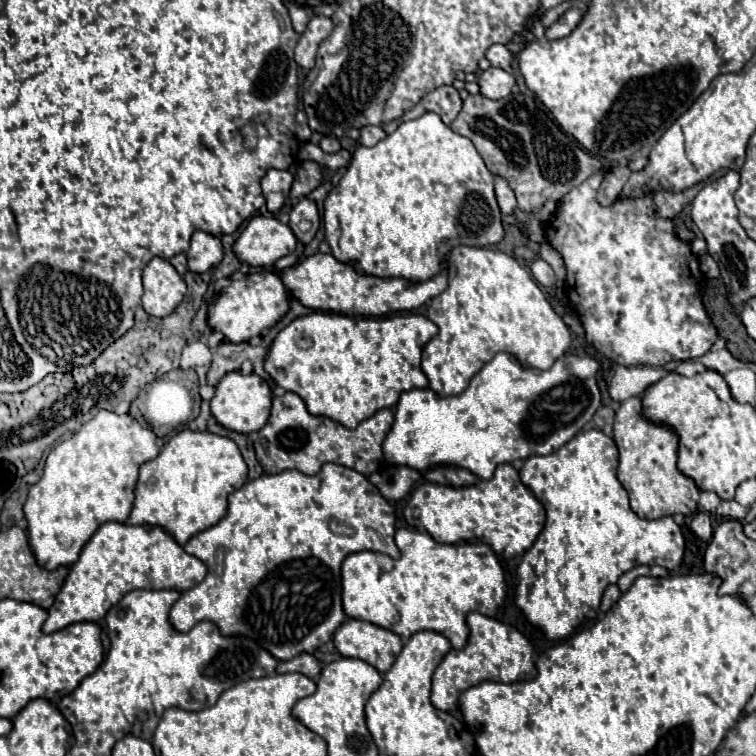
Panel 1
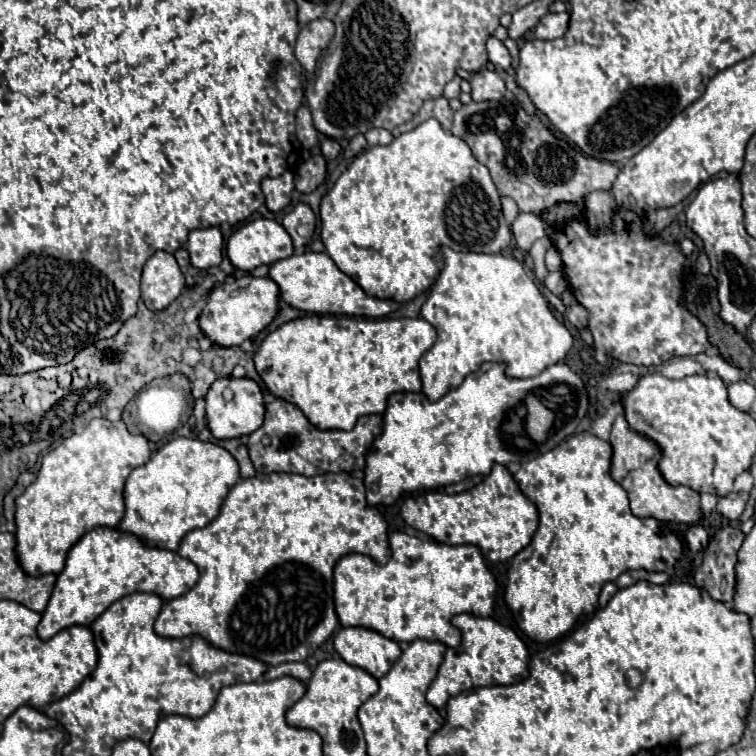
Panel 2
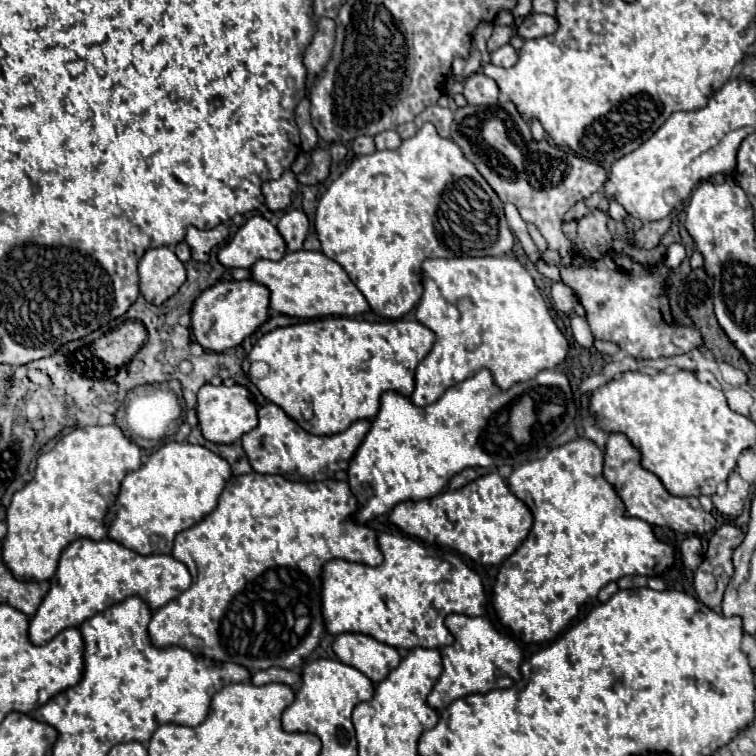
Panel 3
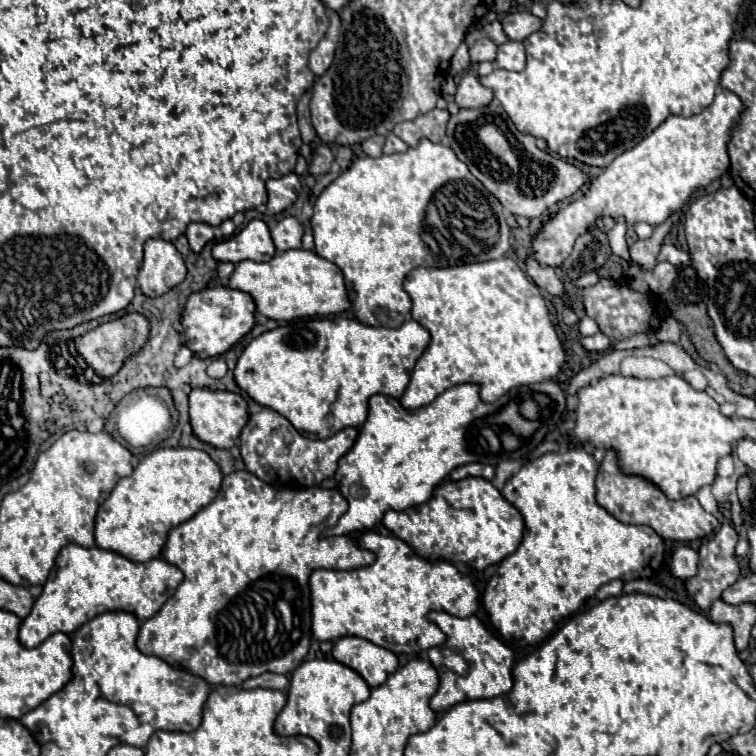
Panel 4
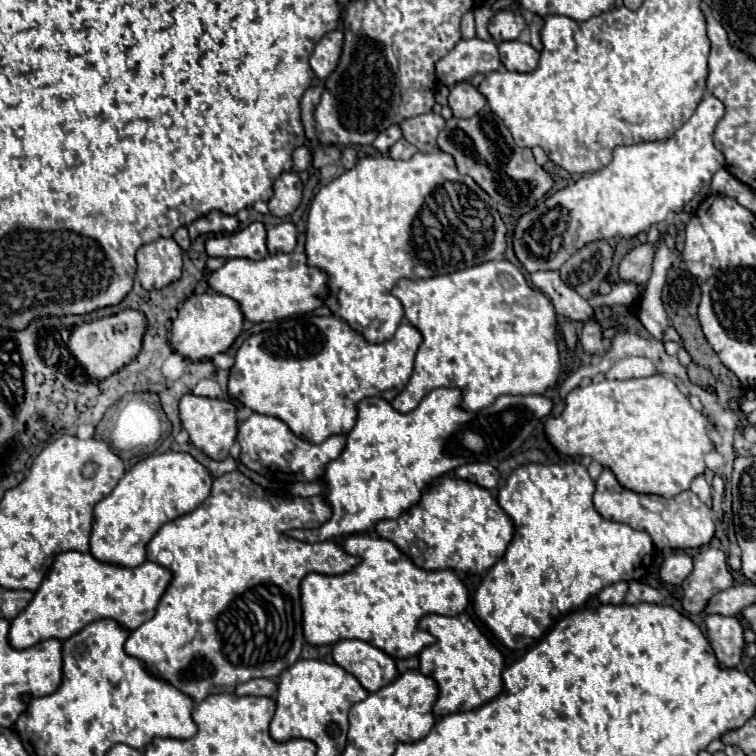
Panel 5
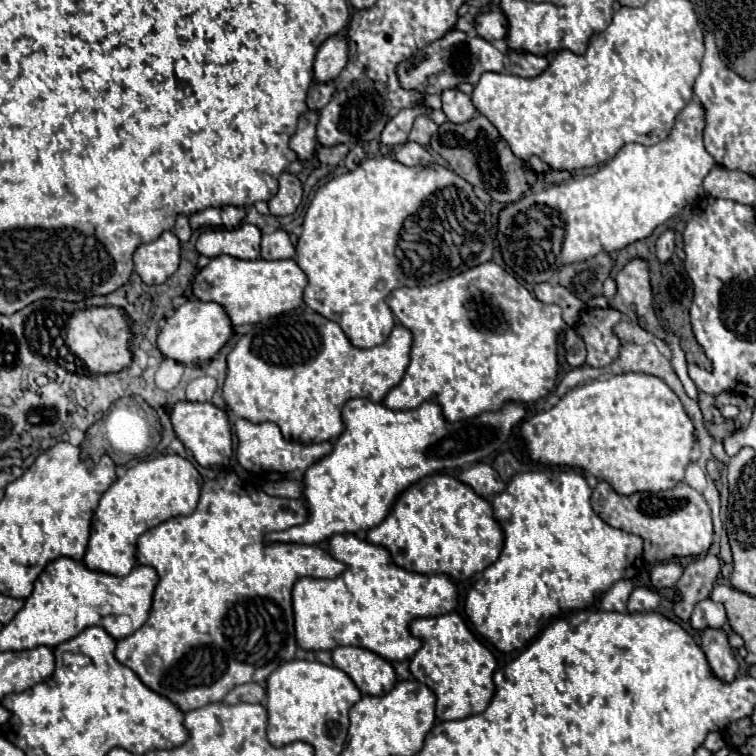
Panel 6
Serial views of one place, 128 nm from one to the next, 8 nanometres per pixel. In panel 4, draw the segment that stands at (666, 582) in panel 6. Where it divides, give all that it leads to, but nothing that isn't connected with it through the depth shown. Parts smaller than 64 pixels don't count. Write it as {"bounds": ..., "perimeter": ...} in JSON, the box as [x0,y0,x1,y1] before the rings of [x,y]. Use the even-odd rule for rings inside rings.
{"bounds":[670,544,698,580],"perimeter":[[[682,544],[674,550],[672,554],[672,560],[670,560],[670,568],[672,568],[672,574],[686,580],[686,578],[692,578],[696,576],[696,568],[698,568],[698,550],[690,548],[688,544]]]}

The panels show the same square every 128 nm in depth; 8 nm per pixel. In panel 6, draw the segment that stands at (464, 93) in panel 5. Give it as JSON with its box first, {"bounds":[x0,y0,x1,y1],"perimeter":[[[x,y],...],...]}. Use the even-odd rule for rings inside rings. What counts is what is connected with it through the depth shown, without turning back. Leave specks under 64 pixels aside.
{"bounds":[442,88,476,124],"perimeter":[[[450,88],[442,92],[442,110],[448,116],[448,120],[454,124],[468,122],[476,114],[476,106],[472,104],[470,96],[458,88]]]}

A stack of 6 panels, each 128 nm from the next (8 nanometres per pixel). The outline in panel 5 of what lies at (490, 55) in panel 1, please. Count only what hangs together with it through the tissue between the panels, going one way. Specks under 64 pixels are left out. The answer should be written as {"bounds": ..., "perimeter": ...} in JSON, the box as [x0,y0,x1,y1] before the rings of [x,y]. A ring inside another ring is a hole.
{"bounds":[498,40,540,72],"perimeter":[[[520,40],[500,42],[498,50],[500,50],[504,68],[514,70],[514,72],[530,72],[536,68],[536,64],[540,60],[540,54],[530,44],[524,44]]]}

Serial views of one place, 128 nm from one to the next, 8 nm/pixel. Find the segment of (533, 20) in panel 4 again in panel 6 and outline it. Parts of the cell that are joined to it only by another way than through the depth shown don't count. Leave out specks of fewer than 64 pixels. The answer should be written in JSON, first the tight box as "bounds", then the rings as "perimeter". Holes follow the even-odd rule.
{"bounds":[476,10,508,42],"perimeter":[[[500,10],[476,16],[476,32],[488,42],[506,40],[506,36],[508,36],[508,20]]]}

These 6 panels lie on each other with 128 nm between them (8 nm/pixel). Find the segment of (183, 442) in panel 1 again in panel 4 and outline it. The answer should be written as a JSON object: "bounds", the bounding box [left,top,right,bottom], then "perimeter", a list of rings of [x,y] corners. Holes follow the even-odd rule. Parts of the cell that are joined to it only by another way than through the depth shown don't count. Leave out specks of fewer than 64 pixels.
{"bounds":[96,448,222,562],"perimeter":[[[158,448],[150,452],[146,458],[140,460],[140,464],[134,468],[132,476],[122,478],[108,500],[98,508],[96,514],[96,546],[108,548],[114,552],[120,552],[128,560],[134,562],[148,562],[152,558],[158,558],[164,550],[164,544],[168,542],[168,532],[180,524],[180,520],[188,520],[192,512],[200,512],[212,496],[216,496],[216,488],[220,488],[222,470],[220,466],[204,452],[196,448]]]}

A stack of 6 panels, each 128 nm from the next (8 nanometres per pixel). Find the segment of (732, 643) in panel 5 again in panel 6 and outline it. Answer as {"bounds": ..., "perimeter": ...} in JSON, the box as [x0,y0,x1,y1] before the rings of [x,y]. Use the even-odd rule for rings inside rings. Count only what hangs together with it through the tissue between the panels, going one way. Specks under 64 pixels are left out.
{"bounds":[702,628,738,682],"perimeter":[[[706,628],[702,632],[702,650],[708,658],[708,664],[714,672],[724,682],[734,680],[738,672],[738,662],[734,658],[734,652],[728,644],[728,632],[722,628]]]}

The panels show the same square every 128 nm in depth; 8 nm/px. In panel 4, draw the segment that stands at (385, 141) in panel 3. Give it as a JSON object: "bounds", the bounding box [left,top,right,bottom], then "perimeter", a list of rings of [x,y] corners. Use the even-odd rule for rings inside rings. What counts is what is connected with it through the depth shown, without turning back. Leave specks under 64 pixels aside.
{"bounds":[382,134,408,154],"perimeter":[[[388,134],[386,136],[386,142],[384,142],[384,148],[382,148],[386,154],[394,154],[394,152],[406,152],[408,150],[408,146],[396,136],[396,134]]]}

